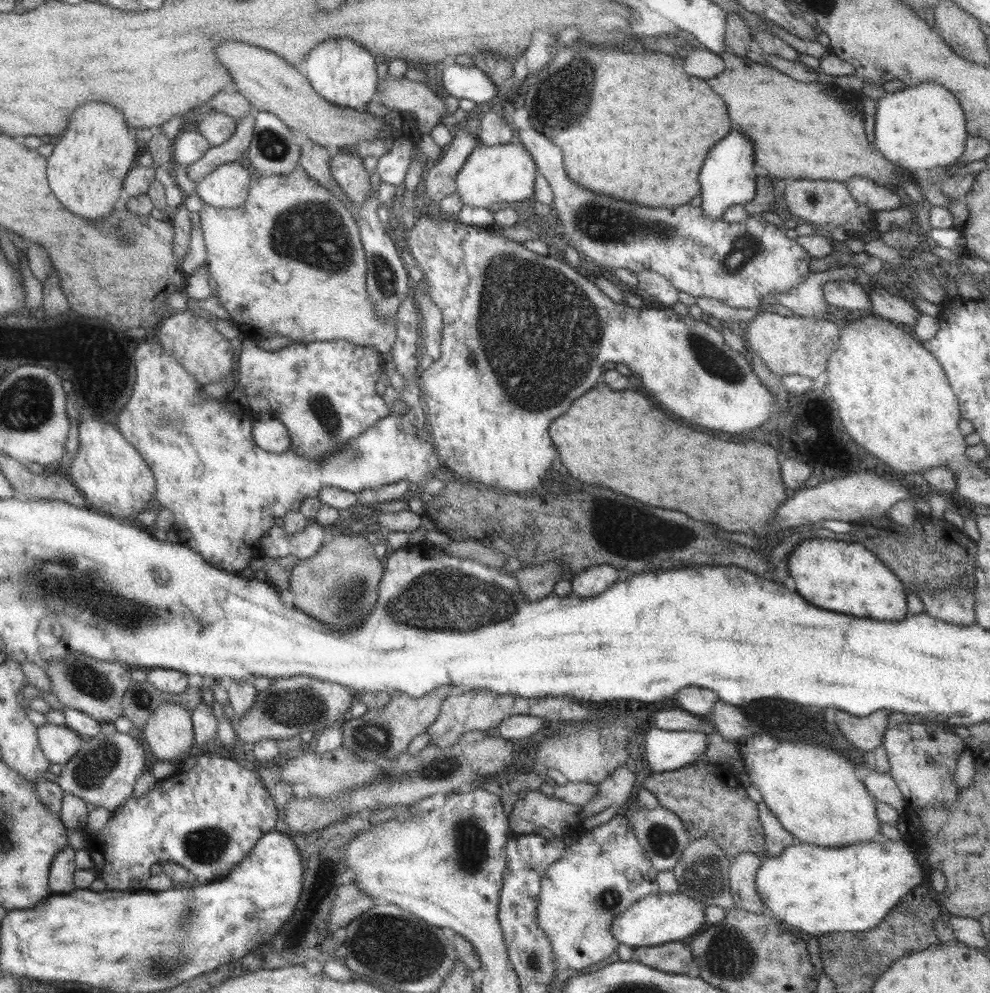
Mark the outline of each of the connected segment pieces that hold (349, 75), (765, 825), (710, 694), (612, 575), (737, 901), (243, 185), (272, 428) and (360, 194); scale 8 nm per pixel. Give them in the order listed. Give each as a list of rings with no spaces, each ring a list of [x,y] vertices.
[[[349,39],[325,40],[317,47],[311,49],[305,58],[302,58],[300,70],[306,76],[312,89],[322,96],[327,102],[352,109],[362,110],[365,105],[375,98],[377,76],[375,72],[376,58],[369,54],[361,45]]]
[[[763,801],[757,803],[756,807],[758,808],[758,819],[763,829],[766,854],[767,856],[778,855],[784,848],[793,844],[795,838],[780,825],[780,822]]]
[[[684,686],[674,693],[673,704],[691,714],[709,714],[714,702],[719,700],[718,694],[705,687]]]
[[[597,565],[574,574],[571,590],[580,597],[593,597],[605,592],[618,581],[617,570],[611,566]]]
[[[739,853],[731,859],[728,883],[734,906],[754,913],[762,912],[765,907],[760,903],[755,888],[756,868],[762,859],[753,853]]]
[[[240,161],[220,164],[213,172],[208,172],[196,184],[196,194],[205,205],[215,208],[237,208],[247,198],[252,176]]]
[[[263,413],[252,422],[251,438],[261,450],[267,452],[285,452],[290,446],[290,438],[283,423],[273,418],[265,418]]]
[[[340,150],[330,157],[330,173],[344,195],[356,206],[362,205],[371,194],[368,172],[357,155]]]

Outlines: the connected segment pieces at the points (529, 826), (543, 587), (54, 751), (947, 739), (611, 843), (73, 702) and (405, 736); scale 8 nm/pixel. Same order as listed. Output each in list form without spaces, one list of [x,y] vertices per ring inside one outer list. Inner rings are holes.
[[[539,790],[526,791],[507,817],[513,834],[531,834],[545,828],[560,837],[567,828],[581,822],[582,806],[545,796]]]
[[[549,560],[533,566],[524,566],[523,569],[514,571],[514,575],[525,600],[533,602],[551,594],[562,572],[557,560]]]
[[[45,723],[36,727],[40,750],[45,760],[62,768],[72,756],[77,754],[81,746],[81,738],[76,732],[64,725]]]
[[[901,716],[907,720],[913,720],[913,724],[901,722],[895,726],[887,726],[882,738],[882,745],[886,750],[886,757],[889,762],[889,774],[895,781],[902,797],[911,802],[912,805],[918,807],[937,807],[949,808],[958,799],[960,789],[954,783],[954,775],[957,772],[957,759],[959,755],[967,750],[961,738],[949,730],[943,729],[937,723],[929,723],[919,718],[911,718],[911,716]]]
[[[624,812],[613,815],[607,822],[588,827],[587,833],[565,847],[559,860],[546,868],[540,882],[536,920],[551,943],[554,958],[563,960],[567,968],[580,971],[610,956],[618,942],[611,936],[611,921],[636,900],[658,893],[657,869],[653,868],[629,826]]]
[[[70,652],[63,658],[47,660],[47,676],[50,678],[50,691],[67,708],[74,708],[99,722],[112,723],[122,716],[124,692],[131,686],[129,670],[119,661],[95,660],[80,652]]]
[[[444,686],[435,687],[419,698],[405,696],[403,692],[391,693],[390,701],[385,706],[377,707],[377,710],[367,712],[361,718],[352,716],[343,724],[341,746],[365,761],[380,762],[382,758],[391,761],[403,754],[409,741],[424,732],[437,718],[446,690]]]

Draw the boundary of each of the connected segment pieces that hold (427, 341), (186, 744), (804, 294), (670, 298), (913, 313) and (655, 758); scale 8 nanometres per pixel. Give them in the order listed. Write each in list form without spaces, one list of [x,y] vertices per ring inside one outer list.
[[[414,284],[411,294],[416,301],[416,308],[419,308],[419,314],[421,314],[423,344],[419,346],[420,354],[426,354],[434,361],[438,359],[440,353],[442,314],[422,284]]]
[[[162,702],[148,716],[141,734],[157,761],[177,765],[193,746],[191,715],[175,702]]]
[[[839,265],[823,272],[810,272],[803,283],[795,285],[783,294],[772,294],[776,304],[787,307],[793,315],[803,318],[828,318],[830,306],[825,302],[822,287],[830,281],[847,279],[856,281],[858,270],[849,265]]]
[[[643,270],[636,274],[636,292],[645,299],[654,299],[666,306],[671,306],[677,302],[677,291],[664,277],[650,270]]]
[[[883,287],[867,288],[873,314],[899,324],[902,327],[913,326],[920,312],[901,297],[890,294]]]
[[[655,726],[645,735],[645,760],[653,773],[675,771],[703,759],[707,748],[705,731],[661,730]]]

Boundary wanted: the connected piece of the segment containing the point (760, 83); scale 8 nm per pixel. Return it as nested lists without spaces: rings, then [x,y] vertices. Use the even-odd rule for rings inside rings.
[[[728,50],[719,54],[722,59],[723,72],[715,78],[709,78],[709,88],[719,94],[725,102],[729,120],[733,126],[743,132],[753,144],[754,164],[762,166],[771,178],[790,181],[792,179],[825,179],[845,182],[854,176],[864,176],[878,185],[896,191],[901,187],[897,181],[897,175],[903,176],[914,183],[917,179],[916,172],[905,168],[897,168],[891,162],[887,162],[873,146],[867,144],[863,134],[863,96],[859,92],[846,91],[836,84],[823,84],[815,82],[802,82],[793,80],[771,68],[751,62],[746,56],[735,56]]]

